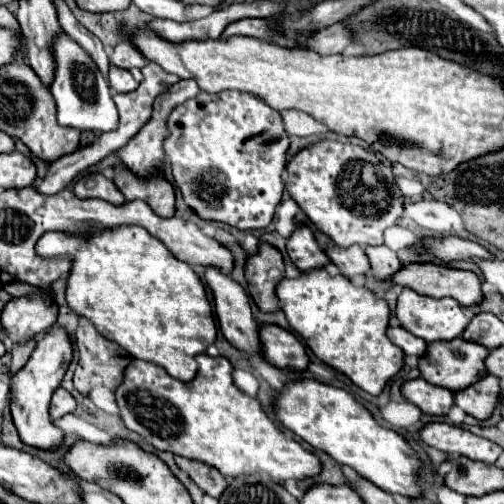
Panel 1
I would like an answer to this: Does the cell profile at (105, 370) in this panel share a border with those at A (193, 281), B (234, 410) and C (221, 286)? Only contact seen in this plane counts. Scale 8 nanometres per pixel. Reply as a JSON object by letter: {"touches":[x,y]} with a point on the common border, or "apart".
{"A":{"touches":[108,338]},"B":{"touches":[123,374]},"C":"apart"}

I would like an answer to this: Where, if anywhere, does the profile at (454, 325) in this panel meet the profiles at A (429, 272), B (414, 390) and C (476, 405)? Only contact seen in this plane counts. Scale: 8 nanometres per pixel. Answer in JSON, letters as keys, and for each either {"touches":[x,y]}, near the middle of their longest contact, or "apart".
{"A":{"touches":[433,296]},"B":"apart","C":"apart"}

